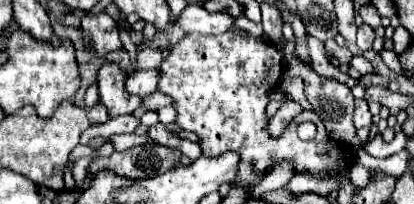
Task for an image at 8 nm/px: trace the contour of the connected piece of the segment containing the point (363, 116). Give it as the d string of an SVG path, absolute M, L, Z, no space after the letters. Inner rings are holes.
M356 100L356 110L354 110L354 126L362 128L362 126L370 126L372 124L372 114L368 110L368 102L366 100Z

